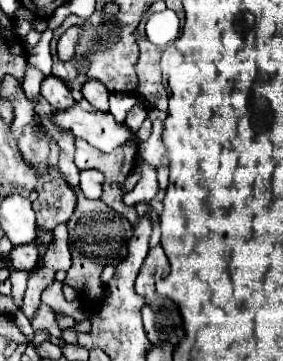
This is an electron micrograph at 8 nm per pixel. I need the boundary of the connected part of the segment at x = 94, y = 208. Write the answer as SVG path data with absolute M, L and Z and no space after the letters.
M62 134L62 136L54 136L54 138L60 146L58 170L66 178L66 182L70 182L70 186L76 194L76 208L74 208L74 214L70 216L70 220L68 220L68 234L70 234L68 246L70 246L70 254L72 254L72 266L70 266L64 282L68 286L72 286L82 296L86 308L96 310L108 298L108 288L100 280L100 274L102 274L104 266L118 264L118 262L122 262L124 256L128 256L128 236L132 238L134 226L122 214L118 214L110 206L106 206L102 200L84 198L84 194L78 186L80 170L74 164L74 136Z

